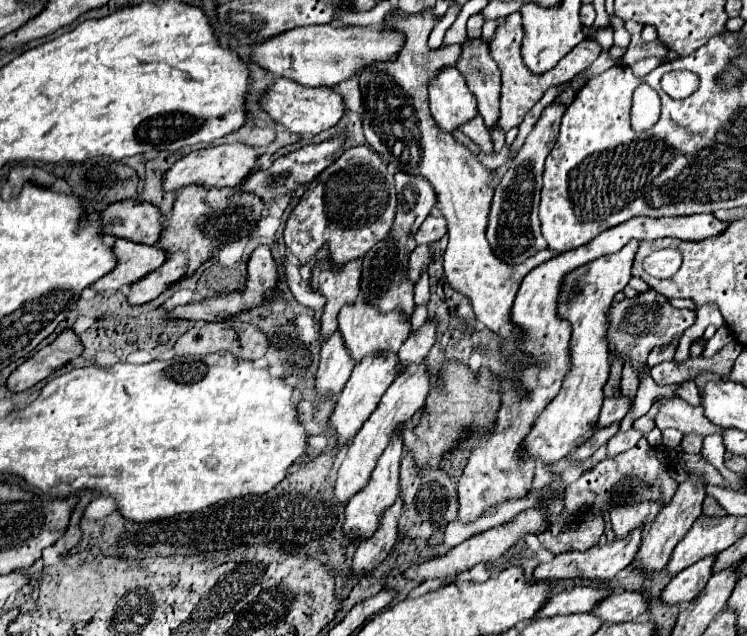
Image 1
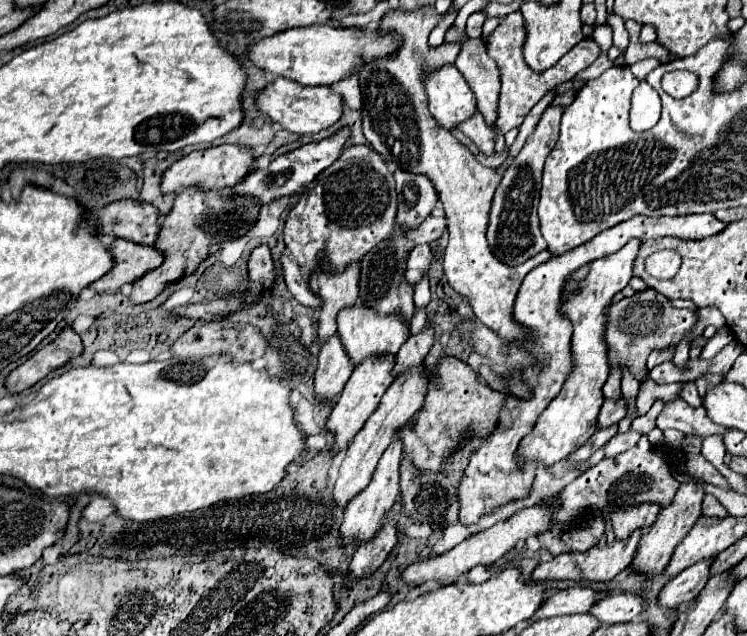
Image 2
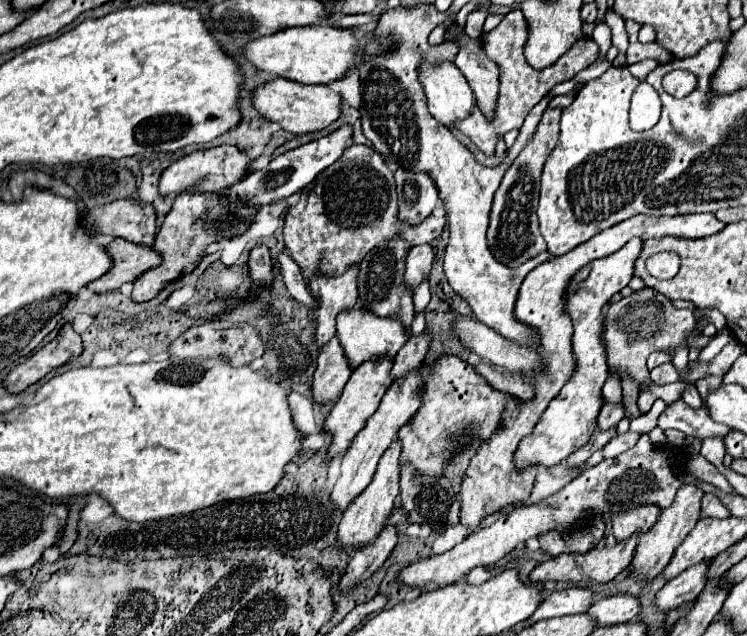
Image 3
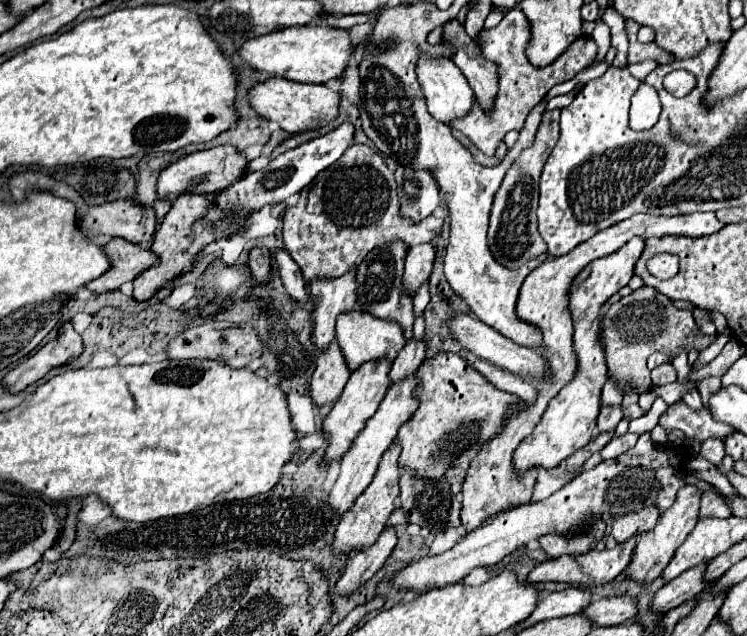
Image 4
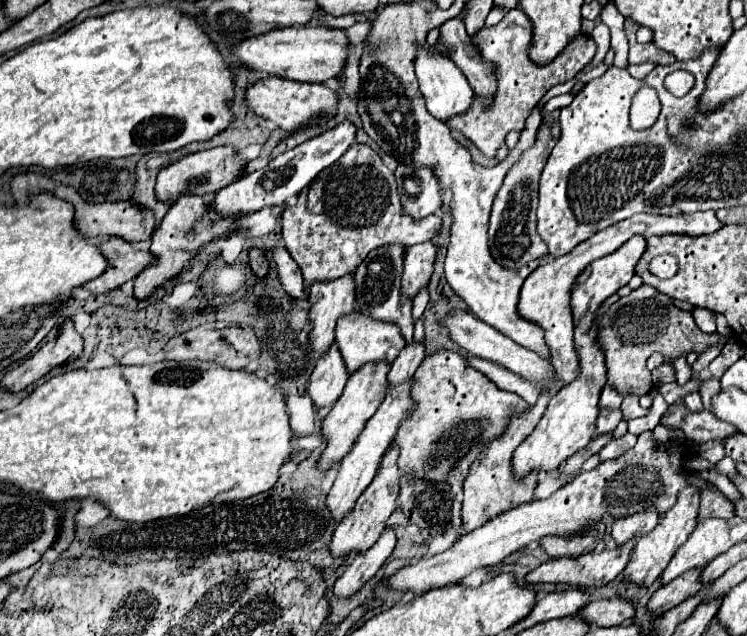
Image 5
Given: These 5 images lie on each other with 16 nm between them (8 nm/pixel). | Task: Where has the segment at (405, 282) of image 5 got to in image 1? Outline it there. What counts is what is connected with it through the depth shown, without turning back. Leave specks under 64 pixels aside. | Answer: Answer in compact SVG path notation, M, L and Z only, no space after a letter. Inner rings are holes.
M416 246L416 250L410 254L410 266L408 266L408 276L412 282L420 278L420 272L428 266L428 262L430 262L428 246Z

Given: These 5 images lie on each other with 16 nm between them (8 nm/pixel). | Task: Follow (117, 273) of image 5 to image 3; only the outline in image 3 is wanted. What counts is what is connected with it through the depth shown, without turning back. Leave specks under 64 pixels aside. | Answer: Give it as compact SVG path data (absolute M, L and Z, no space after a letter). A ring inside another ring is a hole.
M116 238L110 246L108 252L112 256L112 270L106 272L106 276L98 278L94 284L88 284L90 290L96 294L102 292L114 292L126 282L134 282L138 276L142 276L146 270L160 266L162 256L150 248L150 246L140 246L122 238Z

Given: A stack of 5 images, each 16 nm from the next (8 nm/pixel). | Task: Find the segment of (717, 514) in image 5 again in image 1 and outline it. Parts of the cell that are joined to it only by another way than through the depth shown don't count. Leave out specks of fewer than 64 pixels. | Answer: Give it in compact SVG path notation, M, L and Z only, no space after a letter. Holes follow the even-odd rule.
M706 496L706 500L704 500L704 514L708 514L708 516L712 516L712 514L718 514L718 516L726 516L726 510L716 502L716 498L712 498L712 496Z

